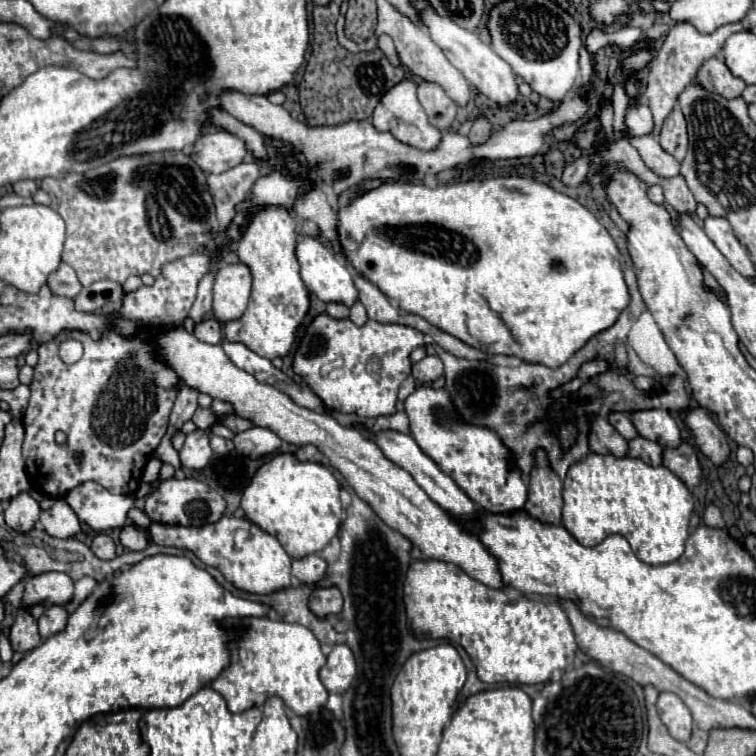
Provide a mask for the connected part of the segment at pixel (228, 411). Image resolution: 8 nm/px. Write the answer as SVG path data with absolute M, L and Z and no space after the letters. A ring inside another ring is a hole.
M217 398L213 400L213 404L211 404L211 410L213 410L213 414L215 414L215 416L219 416L219 418L235 414L235 410L233 410L233 406L231 406L229 402L225 402L225 400L217 400Z

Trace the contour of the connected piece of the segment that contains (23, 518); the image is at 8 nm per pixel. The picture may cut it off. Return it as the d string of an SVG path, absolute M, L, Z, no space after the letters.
M21 492L19 496L15 496L7 510L5 510L5 522L9 528L17 530L17 532L29 532L35 522L39 520L39 504L29 496L29 492Z

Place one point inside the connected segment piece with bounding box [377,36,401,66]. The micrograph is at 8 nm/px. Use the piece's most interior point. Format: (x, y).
(385, 43)

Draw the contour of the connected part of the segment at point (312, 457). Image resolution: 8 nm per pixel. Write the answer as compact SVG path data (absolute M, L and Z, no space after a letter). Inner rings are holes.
M307 444L307 446L301 446L297 452L295 452L295 456L299 458L299 460L303 460L303 462L323 462L323 454L321 454L321 450L317 448L317 446L313 446L313 444Z

